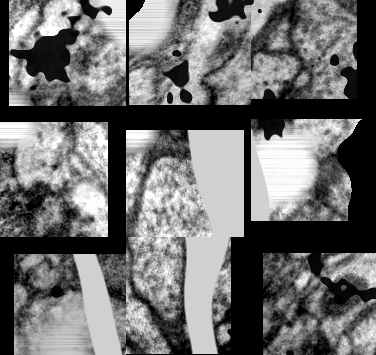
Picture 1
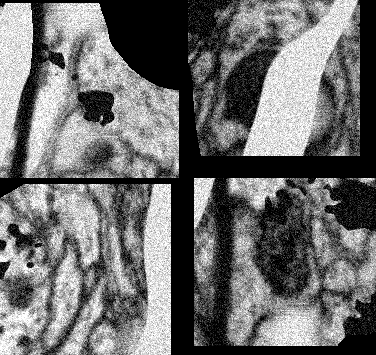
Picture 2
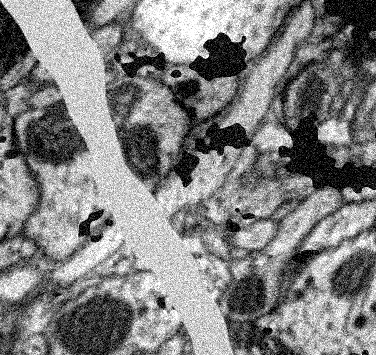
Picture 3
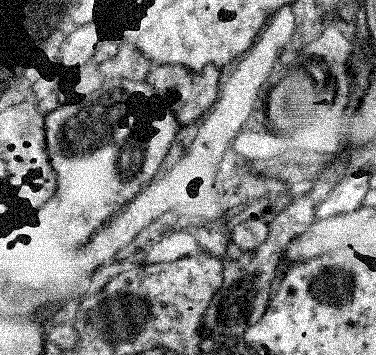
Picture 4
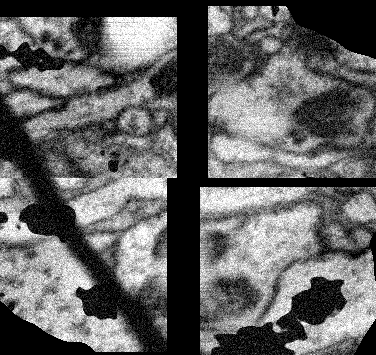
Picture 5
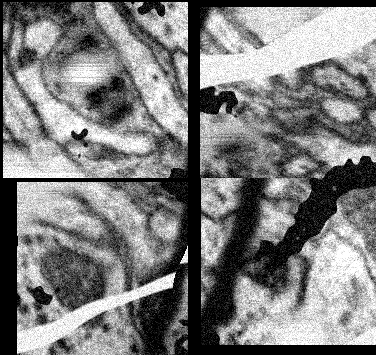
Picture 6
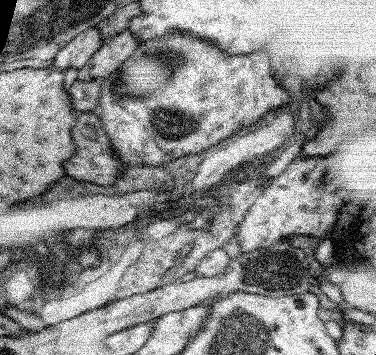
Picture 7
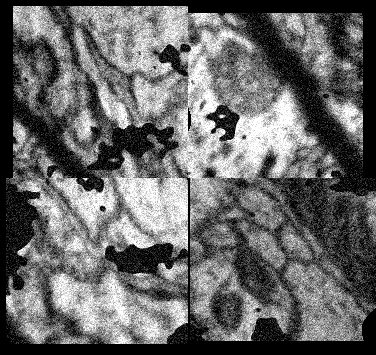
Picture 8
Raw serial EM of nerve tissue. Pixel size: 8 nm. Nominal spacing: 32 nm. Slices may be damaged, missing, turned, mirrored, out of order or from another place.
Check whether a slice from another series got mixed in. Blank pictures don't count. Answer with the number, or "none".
1

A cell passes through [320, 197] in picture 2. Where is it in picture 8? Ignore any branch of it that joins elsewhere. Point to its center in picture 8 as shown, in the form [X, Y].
[221, 235]

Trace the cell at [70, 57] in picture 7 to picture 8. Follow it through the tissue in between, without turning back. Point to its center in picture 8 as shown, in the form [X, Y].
[261, 209]

